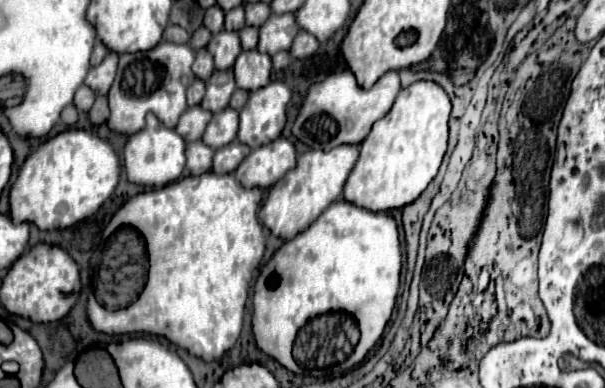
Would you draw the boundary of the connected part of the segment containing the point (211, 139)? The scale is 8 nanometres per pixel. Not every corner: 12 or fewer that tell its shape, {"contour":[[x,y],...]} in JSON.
{"contour":[[239,112],[213,114],[203,134],[209,148],[219,150],[235,140]]}

